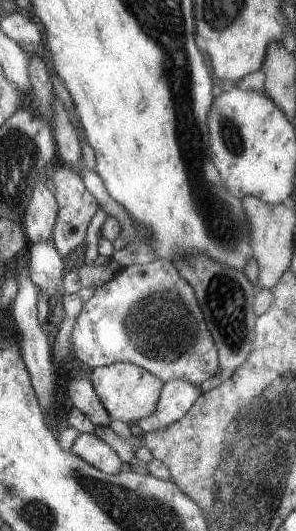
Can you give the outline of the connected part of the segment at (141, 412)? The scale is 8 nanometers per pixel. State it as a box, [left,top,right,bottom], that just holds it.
[92,362,166,424]

